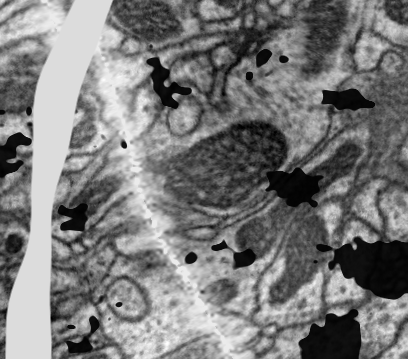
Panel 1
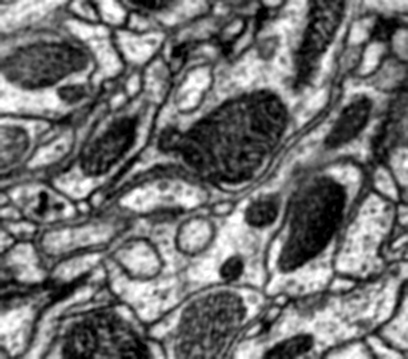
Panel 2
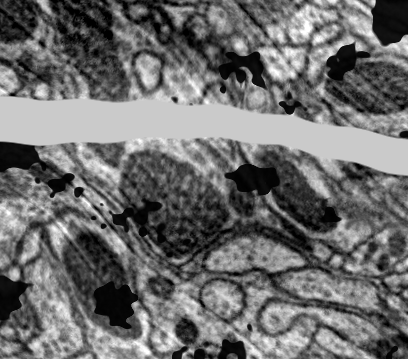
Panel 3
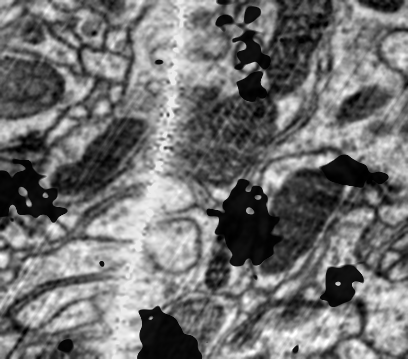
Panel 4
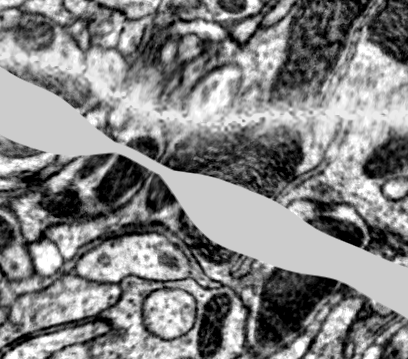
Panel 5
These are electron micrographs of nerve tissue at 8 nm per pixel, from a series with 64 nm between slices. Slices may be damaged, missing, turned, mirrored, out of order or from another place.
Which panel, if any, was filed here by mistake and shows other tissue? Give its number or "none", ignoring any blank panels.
none

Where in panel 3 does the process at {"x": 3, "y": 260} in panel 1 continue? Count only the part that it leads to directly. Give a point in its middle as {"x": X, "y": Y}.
{"x": 394, "y": 282}

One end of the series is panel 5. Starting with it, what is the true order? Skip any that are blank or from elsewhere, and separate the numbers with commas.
5, 4, 3, 2, 1

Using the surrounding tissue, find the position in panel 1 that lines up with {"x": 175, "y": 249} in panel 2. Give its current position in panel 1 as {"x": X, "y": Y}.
{"x": 170, "y": 293}

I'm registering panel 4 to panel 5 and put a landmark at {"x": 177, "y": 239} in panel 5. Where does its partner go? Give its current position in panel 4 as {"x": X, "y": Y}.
{"x": 180, "y": 162}

